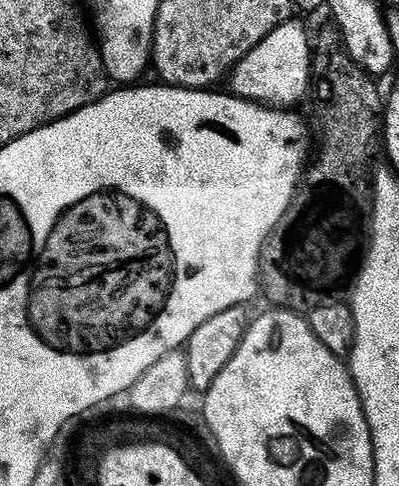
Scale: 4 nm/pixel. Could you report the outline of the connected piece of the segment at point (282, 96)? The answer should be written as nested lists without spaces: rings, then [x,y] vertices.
[[[296,17],[284,19],[255,49],[242,57],[227,76],[228,90],[239,99],[249,99],[253,103],[268,105],[278,109],[288,108],[289,103],[297,103],[309,87],[313,70],[313,47],[311,35]]]

